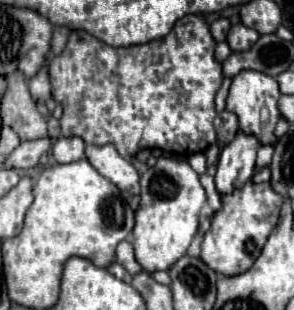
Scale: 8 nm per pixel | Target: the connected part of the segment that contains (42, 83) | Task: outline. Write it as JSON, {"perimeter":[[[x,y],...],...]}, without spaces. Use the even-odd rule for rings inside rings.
{"perimeter":[[[48,62],[42,66],[42,70],[28,82],[28,88],[30,88],[30,94],[36,102],[46,102],[50,98],[50,78],[48,78],[48,72],[46,72],[46,66]]]}

